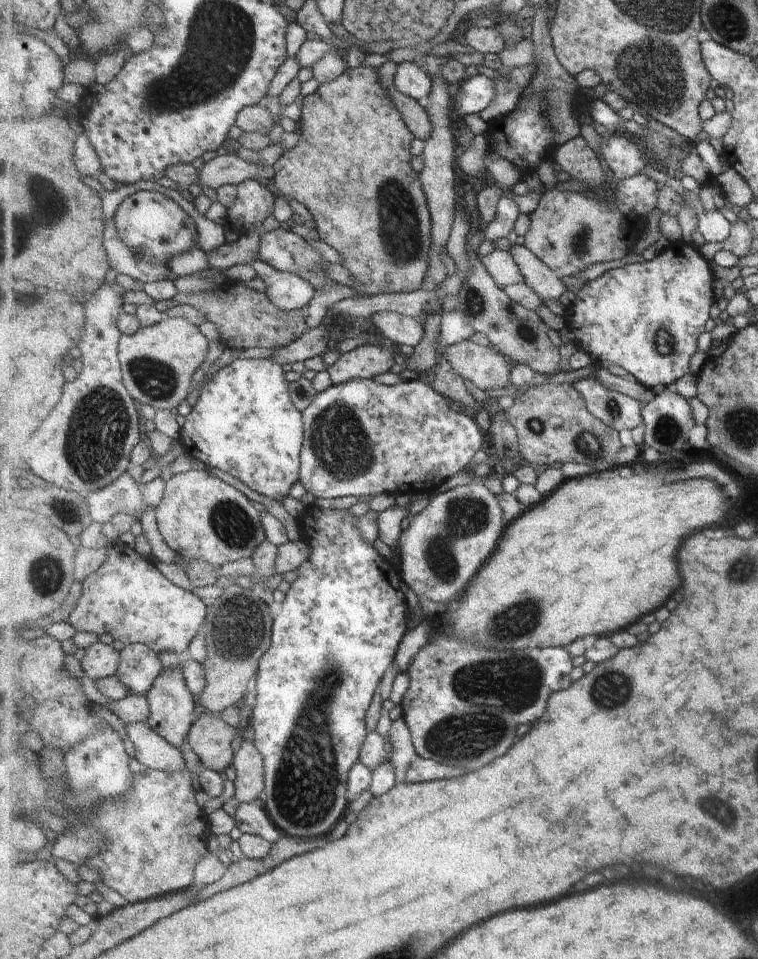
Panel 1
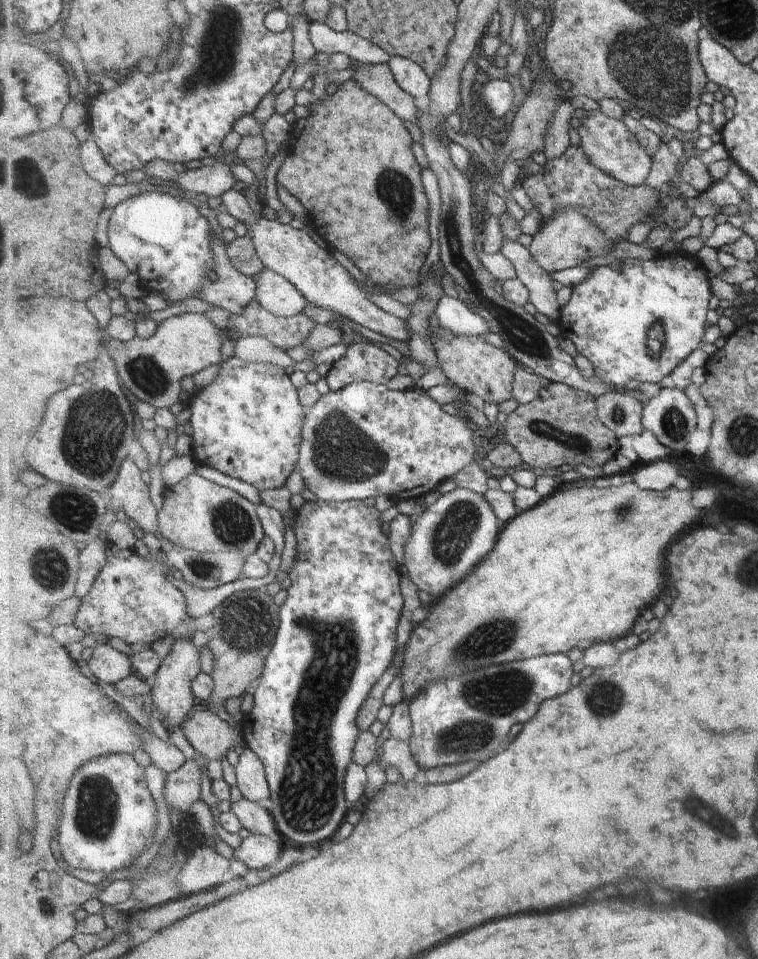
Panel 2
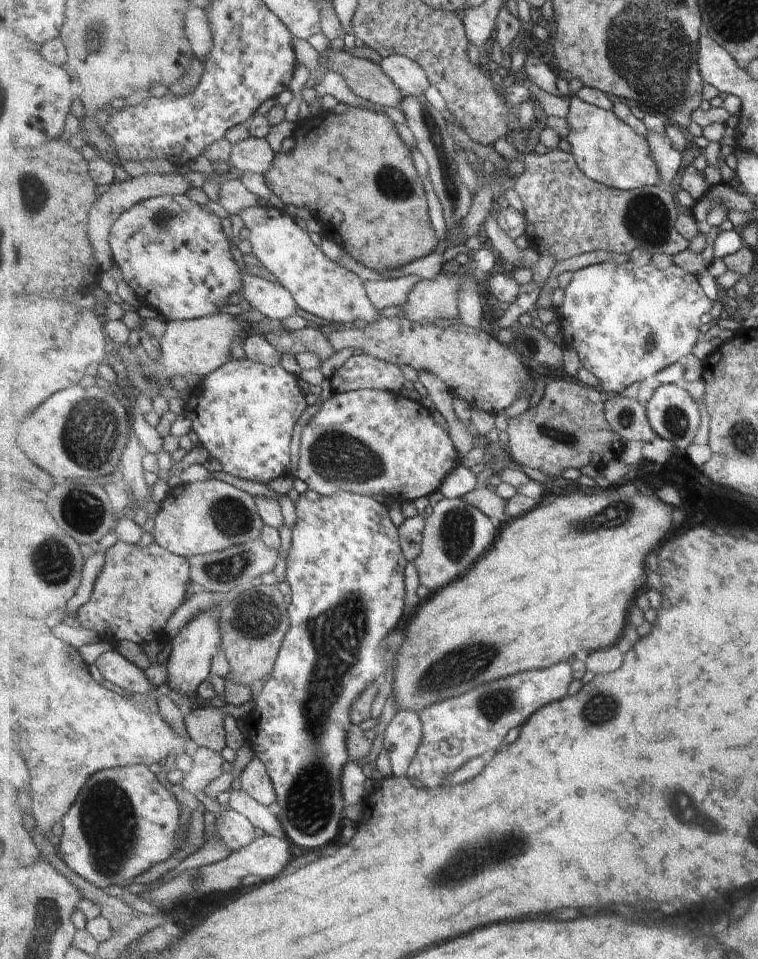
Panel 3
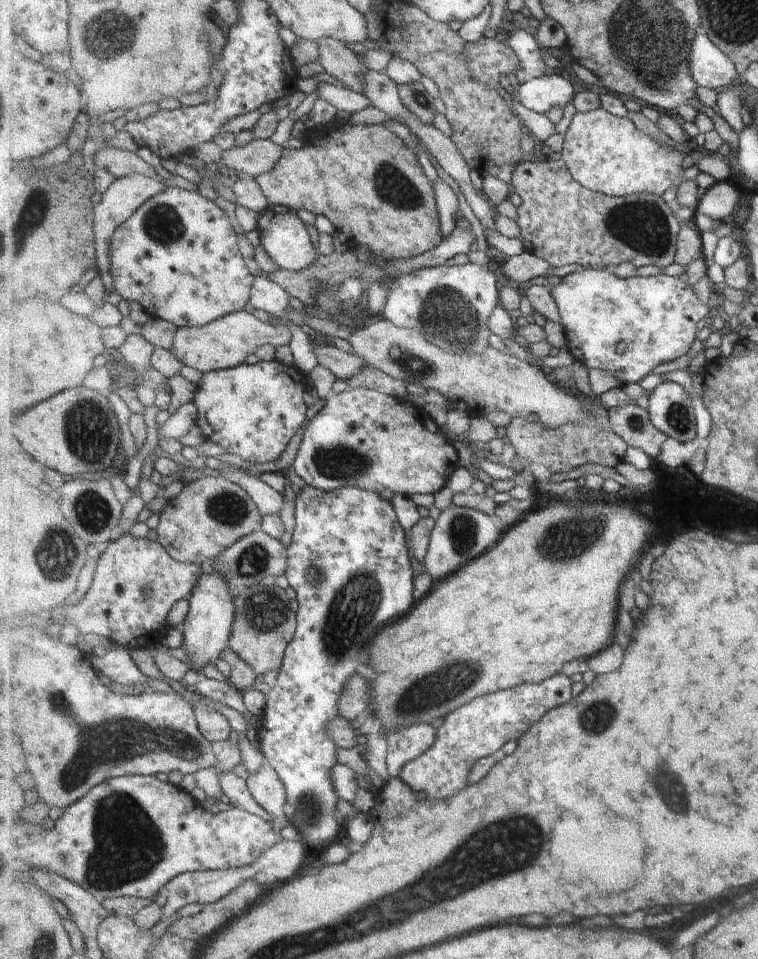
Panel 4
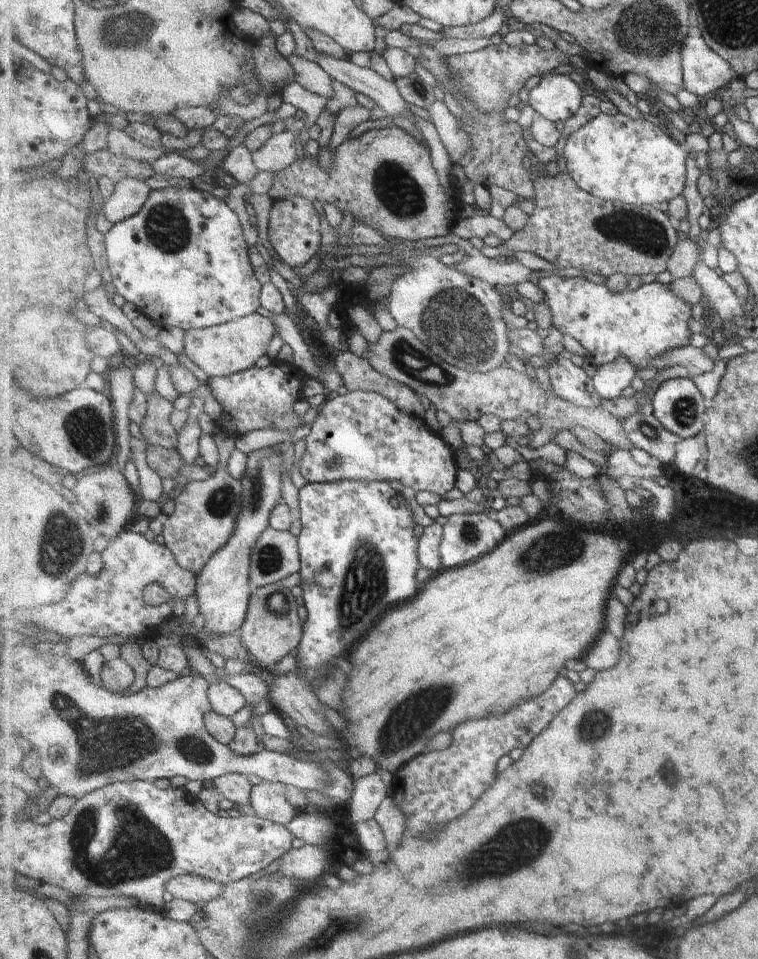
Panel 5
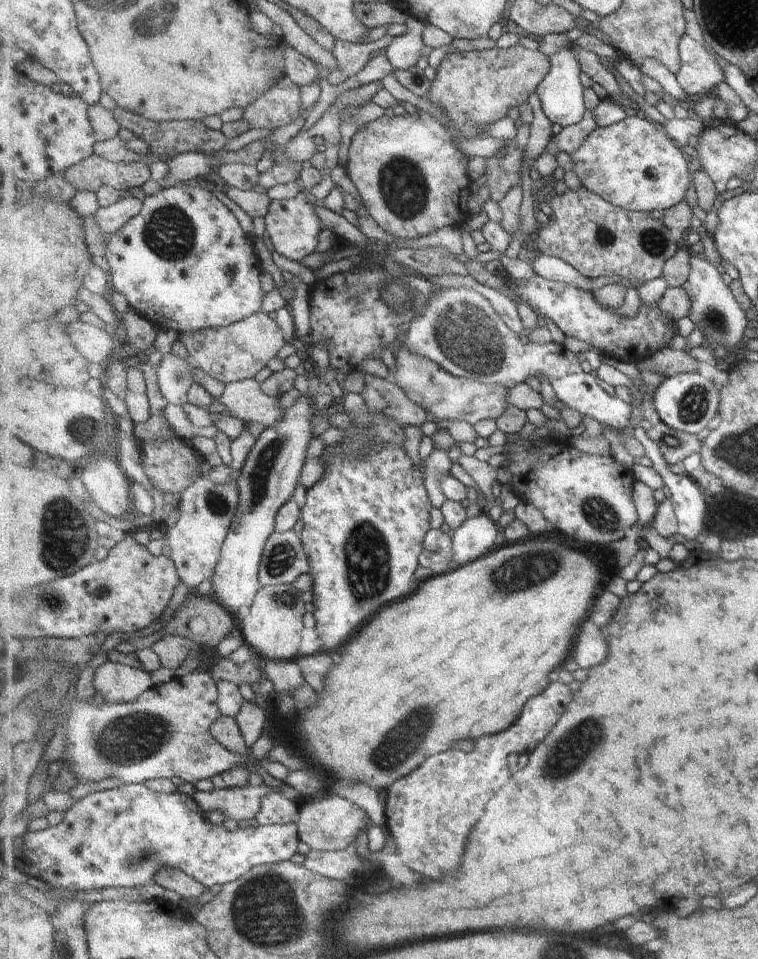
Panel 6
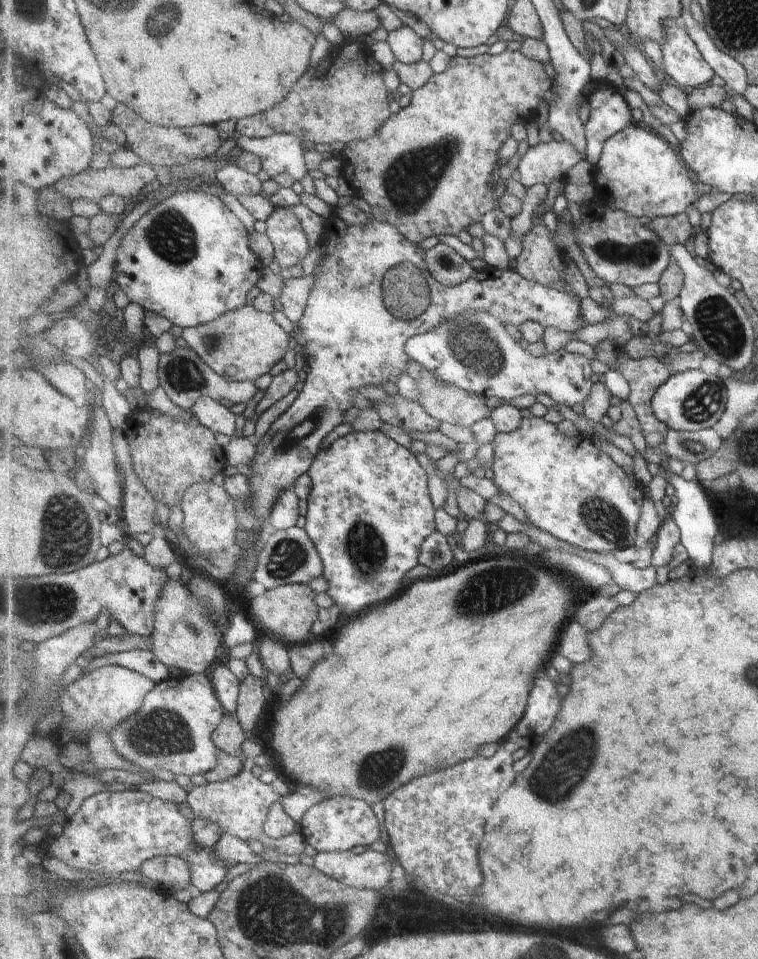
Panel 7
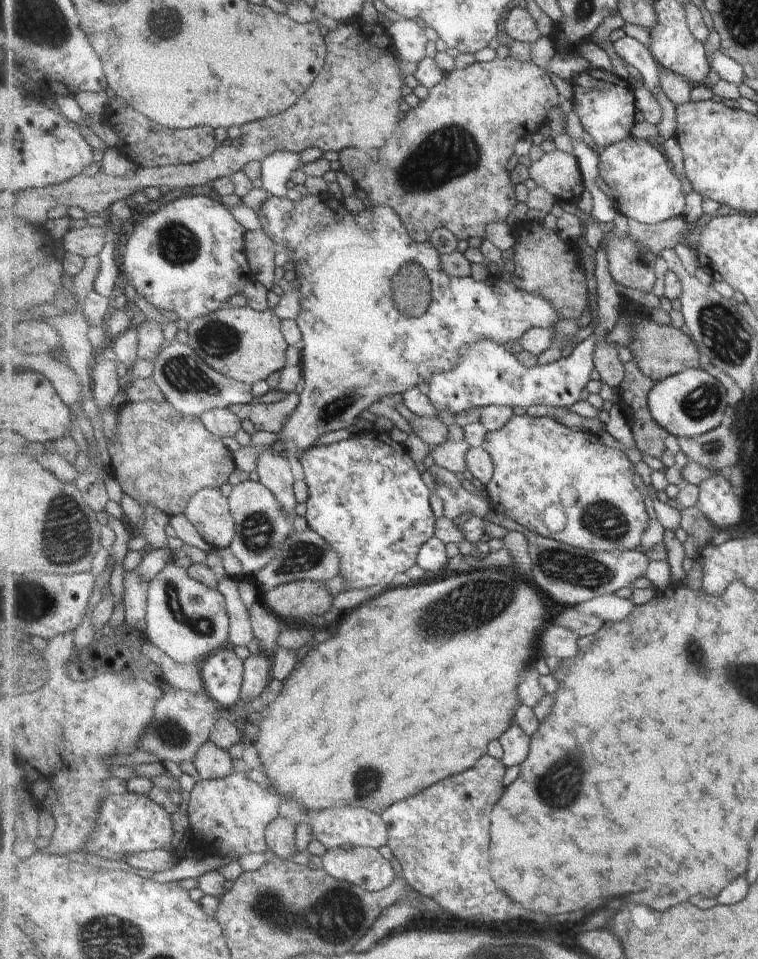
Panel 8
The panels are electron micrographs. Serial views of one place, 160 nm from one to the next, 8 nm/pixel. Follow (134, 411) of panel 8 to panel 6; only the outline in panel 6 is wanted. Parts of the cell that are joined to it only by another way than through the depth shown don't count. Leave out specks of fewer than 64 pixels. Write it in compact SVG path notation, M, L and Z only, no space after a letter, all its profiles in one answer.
M176 434L171 438L155 438L149 442L142 439L137 446L137 451L149 482L163 494L181 495L186 488L204 477L201 473L201 462L204 460L202 454L193 447L191 442Z

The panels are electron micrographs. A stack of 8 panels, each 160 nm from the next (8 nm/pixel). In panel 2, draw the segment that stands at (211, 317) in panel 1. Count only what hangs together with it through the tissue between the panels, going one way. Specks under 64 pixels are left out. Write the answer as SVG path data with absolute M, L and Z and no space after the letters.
M256 298L245 314L229 319L229 330L243 337L263 337L284 351L307 345L317 324L306 314L279 317L271 314Z

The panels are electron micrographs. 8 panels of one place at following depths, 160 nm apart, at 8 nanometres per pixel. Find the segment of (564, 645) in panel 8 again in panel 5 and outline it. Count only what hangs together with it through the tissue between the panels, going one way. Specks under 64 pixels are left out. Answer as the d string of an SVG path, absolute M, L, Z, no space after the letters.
M609 630L599 635L597 642L587 651L583 659L586 666L594 670L607 670L619 662L621 656L620 640Z

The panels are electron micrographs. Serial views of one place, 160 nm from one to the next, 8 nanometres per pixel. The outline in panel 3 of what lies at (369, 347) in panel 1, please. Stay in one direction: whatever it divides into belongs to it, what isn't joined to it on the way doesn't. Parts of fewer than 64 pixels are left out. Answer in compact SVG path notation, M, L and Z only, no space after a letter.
M361 352L352 355L329 378L333 393L359 389L381 389L396 393L405 390L407 381L395 363L388 363Z

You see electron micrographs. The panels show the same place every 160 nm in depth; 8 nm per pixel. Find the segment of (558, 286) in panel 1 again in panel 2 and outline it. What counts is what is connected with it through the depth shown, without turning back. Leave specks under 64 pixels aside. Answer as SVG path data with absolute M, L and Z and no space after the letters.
M505 237L500 250L516 268L518 279L527 286L530 302L538 315L545 321L560 320L562 307L557 302L557 294L553 288L550 272L547 272L531 254L530 248Z

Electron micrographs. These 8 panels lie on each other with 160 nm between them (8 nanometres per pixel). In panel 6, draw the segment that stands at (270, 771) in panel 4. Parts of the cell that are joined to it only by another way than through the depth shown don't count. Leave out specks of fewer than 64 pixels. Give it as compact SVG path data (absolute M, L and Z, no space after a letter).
M280 792L263 797L261 812L254 824L259 826L288 825L299 818L300 807Z

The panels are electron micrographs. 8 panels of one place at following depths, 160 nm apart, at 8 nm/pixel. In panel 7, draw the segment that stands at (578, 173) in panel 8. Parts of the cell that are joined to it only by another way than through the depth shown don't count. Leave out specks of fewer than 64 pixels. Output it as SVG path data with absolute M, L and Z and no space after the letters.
M569 141L541 143L528 147L516 166L520 182L526 188L536 184L549 186L558 180L564 182L571 168L582 159L582 152Z

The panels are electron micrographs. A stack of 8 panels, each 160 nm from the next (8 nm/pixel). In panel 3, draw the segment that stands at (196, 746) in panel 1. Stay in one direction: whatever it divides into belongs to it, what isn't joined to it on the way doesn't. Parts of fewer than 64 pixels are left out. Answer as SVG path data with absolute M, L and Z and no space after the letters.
M197 707L184 715L186 732L201 747L209 747L215 750L223 750L227 746L227 732L225 732L225 720L229 714L229 708Z

